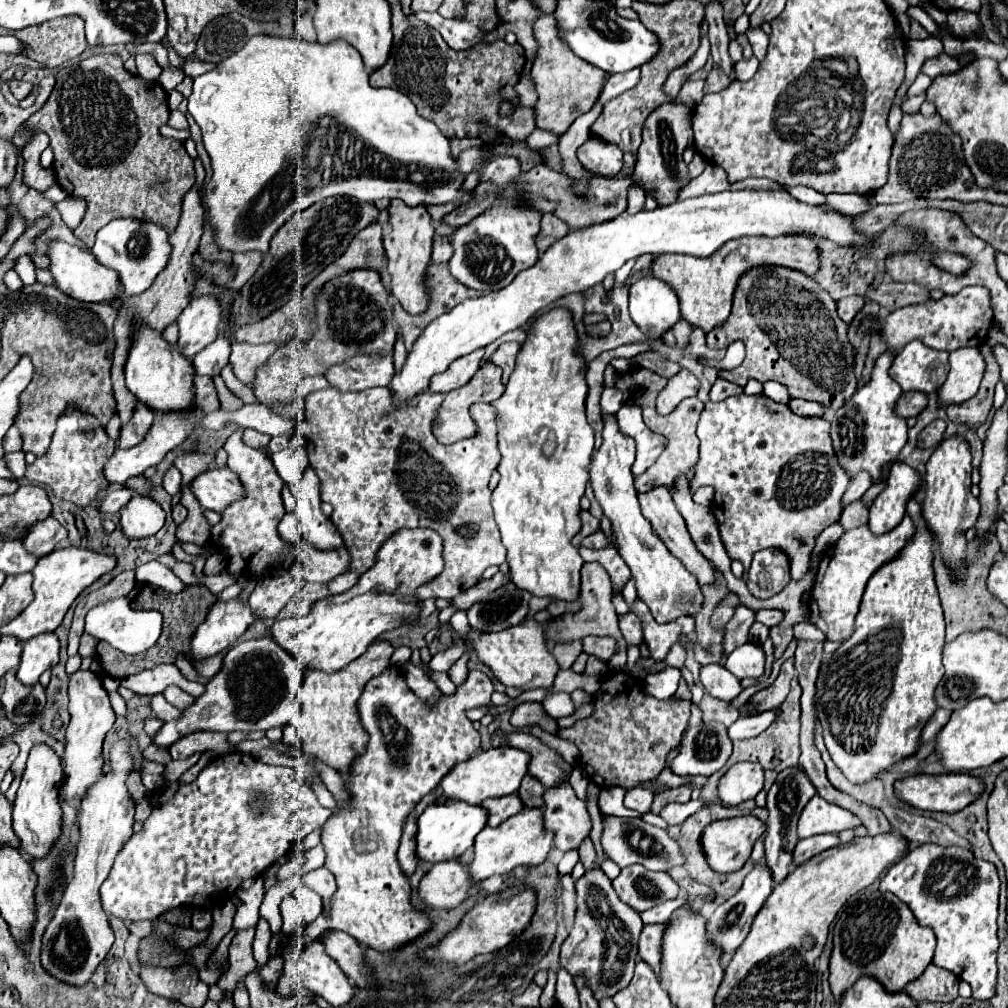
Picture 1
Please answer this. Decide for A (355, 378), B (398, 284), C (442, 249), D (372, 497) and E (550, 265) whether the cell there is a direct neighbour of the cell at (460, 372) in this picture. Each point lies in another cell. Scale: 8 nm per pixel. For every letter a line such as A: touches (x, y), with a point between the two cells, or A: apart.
A: apart
B: apart
C: apart
D: touches (435, 392)
E: touches (451, 363)

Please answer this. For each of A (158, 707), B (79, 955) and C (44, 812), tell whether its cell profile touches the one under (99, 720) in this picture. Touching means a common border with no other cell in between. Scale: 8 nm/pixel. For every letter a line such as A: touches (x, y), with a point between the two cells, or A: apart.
A: apart
B: touches (88, 790)
C: touches (63, 776)

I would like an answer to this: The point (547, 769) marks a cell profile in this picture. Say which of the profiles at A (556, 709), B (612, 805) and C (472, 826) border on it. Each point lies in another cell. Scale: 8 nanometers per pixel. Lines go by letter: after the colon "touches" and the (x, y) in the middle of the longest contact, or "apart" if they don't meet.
A: apart
B: apart
C: apart

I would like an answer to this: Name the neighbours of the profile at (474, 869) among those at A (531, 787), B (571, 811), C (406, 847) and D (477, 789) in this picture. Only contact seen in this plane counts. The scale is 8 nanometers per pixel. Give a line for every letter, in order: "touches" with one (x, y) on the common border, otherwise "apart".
A: touches (532, 807)
B: touches (543, 827)
C: apart
D: apart

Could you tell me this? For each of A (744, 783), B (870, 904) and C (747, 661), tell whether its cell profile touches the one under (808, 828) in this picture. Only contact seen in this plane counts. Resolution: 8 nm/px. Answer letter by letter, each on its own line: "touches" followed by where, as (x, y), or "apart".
A: apart
B: apart
C: apart

